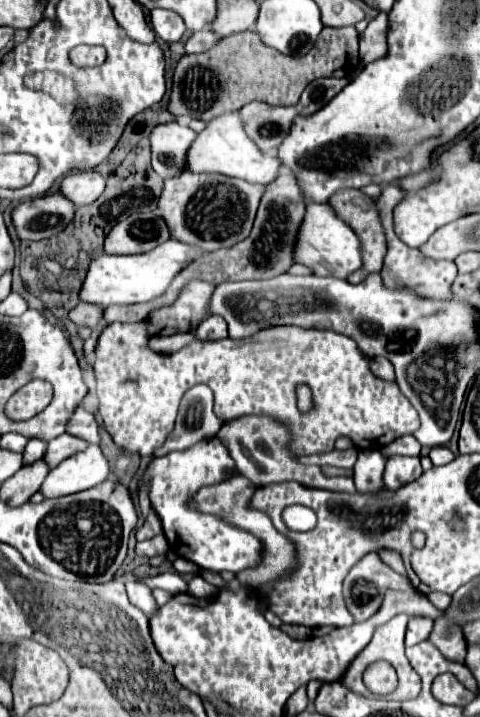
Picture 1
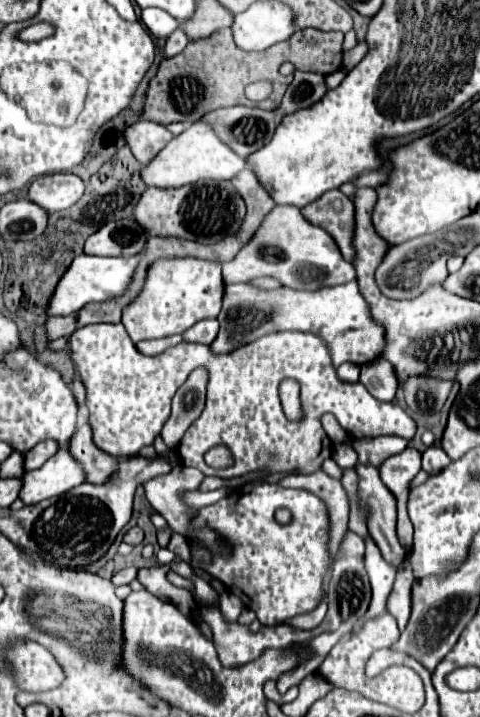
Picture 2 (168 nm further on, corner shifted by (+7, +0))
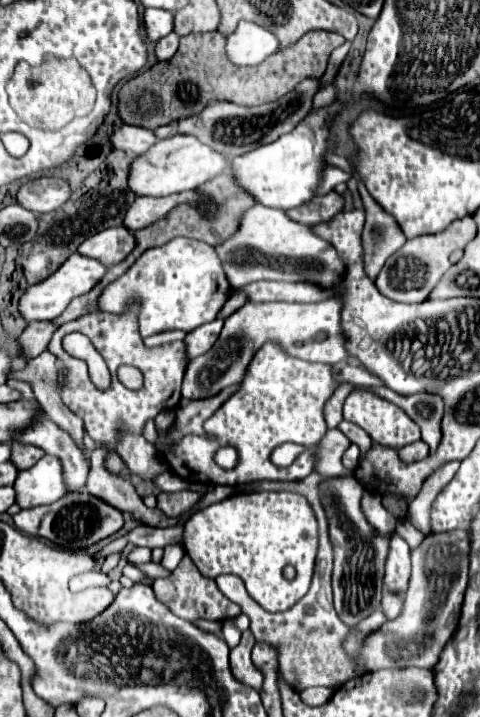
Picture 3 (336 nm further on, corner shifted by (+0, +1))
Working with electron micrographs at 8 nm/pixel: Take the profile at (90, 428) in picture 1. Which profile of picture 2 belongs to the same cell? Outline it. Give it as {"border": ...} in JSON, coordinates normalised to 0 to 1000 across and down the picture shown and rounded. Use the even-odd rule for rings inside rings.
{"border":[[[185,590],[160,596],[144,615],[144,629],[173,649],[185,674],[215,674],[244,657],[244,640],[194,618],[194,601]]]}

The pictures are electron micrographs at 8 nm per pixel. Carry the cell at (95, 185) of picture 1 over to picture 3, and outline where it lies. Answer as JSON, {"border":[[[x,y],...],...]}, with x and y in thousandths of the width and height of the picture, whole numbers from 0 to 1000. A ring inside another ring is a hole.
{"border":[[[75,248],[54,257],[33,271],[33,282],[71,298],[92,298],[125,290],[146,273],[146,259],[125,248]]]}

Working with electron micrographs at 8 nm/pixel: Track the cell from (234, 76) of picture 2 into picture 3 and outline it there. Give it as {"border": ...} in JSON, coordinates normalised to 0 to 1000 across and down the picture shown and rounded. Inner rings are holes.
{"border":[[[417,45],[417,47],[392,47],[375,53],[375,64],[371,73],[346,84],[346,86],[329,86],[317,95],[308,95],[304,100],[275,106],[258,114],[258,120],[246,128],[246,159],[254,165],[258,173],[283,173],[308,181],[321,181],[329,176],[342,173],[358,173],[375,165],[392,165],[400,159],[417,159],[417,153],[425,153],[425,148],[442,139],[471,139],[471,142],[488,142],[500,148],[542,148],[550,142],[571,142],[579,137],[588,137],[592,131],[608,128],[625,112],[633,109],[667,109],[679,98],[688,73],[704,64],[717,61],[717,53],[708,47],[696,45],[642,45],[633,47],[613,64],[596,67],[596,70],[579,70],[571,73],[563,81],[554,81],[546,89],[538,92],[488,92],[471,78],[467,78],[467,61],[471,53],[458,45]]]}

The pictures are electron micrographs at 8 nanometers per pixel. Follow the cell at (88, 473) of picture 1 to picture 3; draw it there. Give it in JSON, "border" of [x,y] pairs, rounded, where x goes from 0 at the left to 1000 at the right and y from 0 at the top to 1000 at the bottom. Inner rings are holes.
{"border":[[[88,636],[67,653],[38,658],[29,683],[33,703],[42,709],[71,709],[117,700],[138,689],[125,642],[113,636]]]}

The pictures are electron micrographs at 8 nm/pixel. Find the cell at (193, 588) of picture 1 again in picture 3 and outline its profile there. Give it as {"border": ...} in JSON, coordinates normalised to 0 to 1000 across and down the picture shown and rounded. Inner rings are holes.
{"border":[[[300,784],[300,787],[279,787],[292,798],[300,798],[304,803],[313,803],[313,806],[342,806],[342,803],[350,803],[354,798],[350,795],[342,795],[333,787],[325,787],[325,784]]]}

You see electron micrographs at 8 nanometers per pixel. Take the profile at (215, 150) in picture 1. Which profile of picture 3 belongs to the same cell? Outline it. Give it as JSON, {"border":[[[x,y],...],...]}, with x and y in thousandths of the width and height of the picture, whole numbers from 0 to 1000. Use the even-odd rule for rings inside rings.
{"border":[[[354,190],[342,195],[329,195],[308,215],[288,218],[275,223],[267,259],[283,273],[354,273],[367,268],[408,265],[429,251],[450,248],[454,243],[471,240],[479,234],[479,226],[471,218],[454,215],[438,204],[425,204],[404,190]]]}

